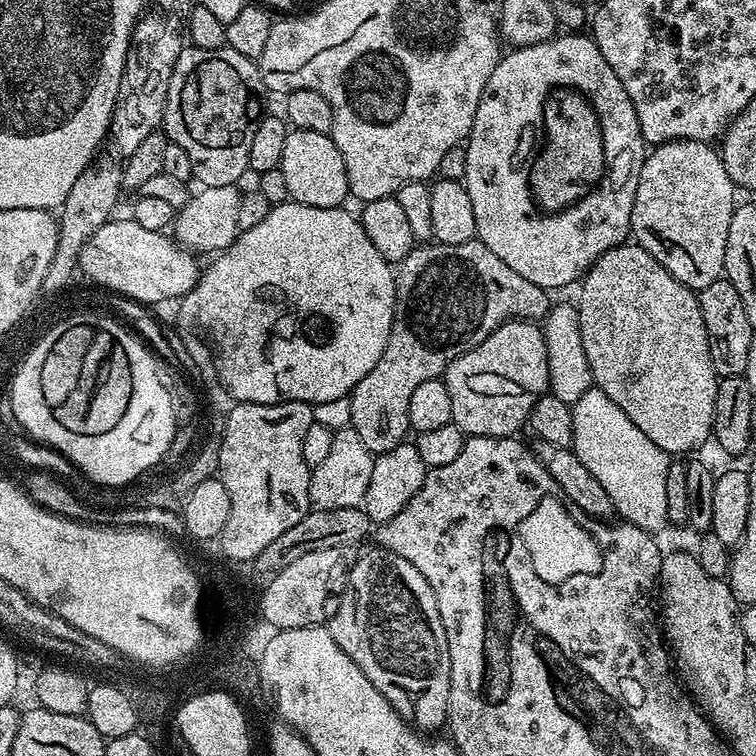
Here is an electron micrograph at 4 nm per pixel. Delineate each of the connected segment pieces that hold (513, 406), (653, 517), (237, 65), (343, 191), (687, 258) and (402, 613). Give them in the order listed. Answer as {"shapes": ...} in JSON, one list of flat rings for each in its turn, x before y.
{"shapes":[[[508,320,494,330,478,346,454,358,443,377,446,390,450,390,452,423,459,426,465,437,510,436,515,437,519,428,529,423,532,407,539,397,549,391,547,342,543,327,531,320]],[[591,387,588,392,578,398,576,404,571,405,571,410,572,442,570,448,581,460,582,465,590,470,590,474,598,478,599,485,609,494,615,515,620,515,621,521,638,526,643,532,656,534,663,524,669,523,666,508,666,474,670,463,669,453,654,446,654,442,650,442,650,438,646,438,646,434,642,434,642,430,638,430,638,426,634,426,634,422,630,422,630,418,626,418,626,414,622,414,622,410,618,410,618,406,614,406,614,402,610,402,610,398,606,398,606,394,602,394,600,388]],[[184,46,174,62,164,107,162,131,169,141,186,150,192,163,192,180,197,185,239,185,249,171,250,141,262,118,260,92,265,91,257,61,222,47,207,53]],[[292,128,286,138,286,146,282,150,282,162,279,168,286,177,286,190,289,197,297,204,318,206,319,208,338,208,345,203,344,199,349,199,346,166,342,162,342,154,338,150,338,146,329,134,318,134,314,130]],[[671,140,665,144,657,144,645,155,644,165,638,174,638,190,634,190,634,206,630,214,631,235,634,237,635,243,640,244,642,250,649,252,667,272,674,274,674,278,678,278,678,282,682,282,685,286,693,290,705,288,706,286,710,286,710,282,719,280,724,276,726,234,730,230,732,212,736,209,738,203,736,195,738,195,738,189,732,183,730,175,726,172,726,166,723,165,721,153,711,143,702,140]],[[373,546,369,552,353,559,348,570,348,587,339,593,338,600,340,605,326,624,334,642,350,654,354,666,374,682,374,690,378,690,378,694,382,694,382,698,386,698,386,702,390,702,413,729,443,729,448,719,450,698,450,650,434,590,430,590,418,566,406,562,406,558,394,554,389,548]]]}

